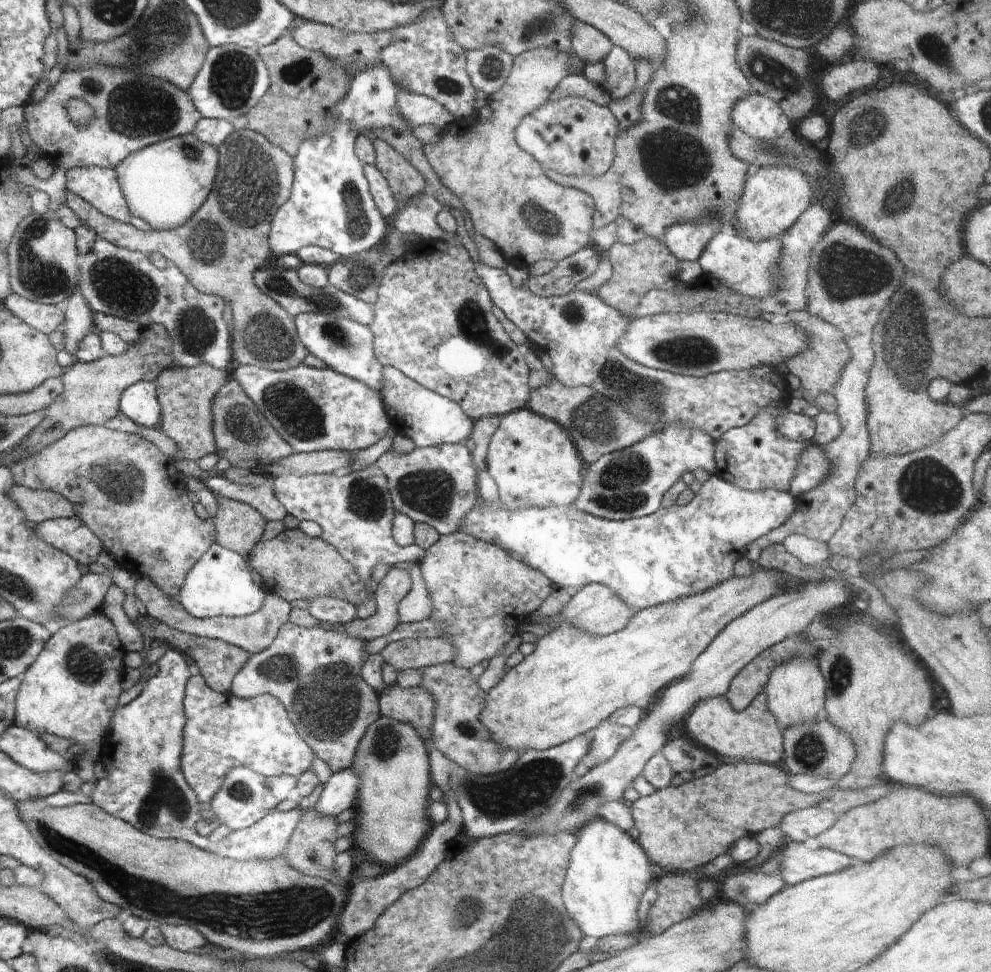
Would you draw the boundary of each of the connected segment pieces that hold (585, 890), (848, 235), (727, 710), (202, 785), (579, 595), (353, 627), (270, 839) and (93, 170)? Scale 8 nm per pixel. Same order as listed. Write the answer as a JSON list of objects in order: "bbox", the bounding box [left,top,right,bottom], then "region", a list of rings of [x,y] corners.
[{"bbox":[561,816,655,944],"region":[[[600,816],[576,835],[578,842],[570,852],[561,894],[565,911],[580,928],[584,944],[606,936],[638,933],[636,912],[640,898],[655,881],[645,850],[626,830]]]},{"bbox":[745,222,904,565],"region":[[[836,222],[810,253],[807,274],[808,290],[805,310],[812,316],[832,324],[841,334],[844,334],[843,342],[847,344],[852,356],[850,362],[842,368],[838,382],[832,388],[838,404],[835,413],[838,415],[842,432],[832,442],[822,446],[824,456],[828,458],[828,464],[830,464],[830,472],[826,474],[826,478],[805,494],[794,498],[796,508],[784,524],[749,544],[745,556],[753,565],[756,564],[764,548],[781,544],[792,534],[802,534],[827,544],[840,528],[848,509],[854,504],[860,464],[868,460],[871,446],[864,390],[868,384],[868,372],[874,366],[872,328],[878,324],[880,312],[885,309],[884,306],[888,304],[890,296],[896,292],[904,276],[904,266],[896,258],[896,252],[892,254],[892,248],[886,248],[884,244],[878,244],[878,240],[868,238],[862,230],[858,230],[850,222]]]},{"bbox":[684,690,784,765],"region":[[[762,690],[744,710],[736,712],[724,695],[708,696],[692,706],[684,722],[697,745],[721,756],[723,762],[758,761],[781,765],[784,752],[783,729],[768,710],[766,702],[768,698],[765,690]]]},{"bbox":[181,674,315,804],"region":[[[201,674],[189,676],[186,681],[183,700],[186,724],[182,738],[181,769],[188,786],[196,793],[200,804],[210,804],[216,792],[220,790],[224,778],[232,768],[246,766],[250,770],[266,777],[290,775],[297,777],[312,766],[315,754],[312,749],[298,736],[296,728],[286,714],[280,700],[275,696],[263,694],[256,698],[238,698],[231,692],[216,692],[208,688]]]},{"bbox":[516,583,636,639],"region":[[[590,583],[584,585],[581,589],[572,591],[570,600],[560,608],[560,611],[550,617],[548,624],[524,624],[516,625],[516,635],[521,636],[523,633],[534,633],[538,639],[546,634],[550,634],[552,630],[560,628],[562,624],[570,624],[574,628],[580,628],[584,632],[592,632],[596,636],[600,634],[610,634],[616,632],[620,628],[624,628],[624,624],[636,614],[636,608],[630,608],[628,604],[620,600],[620,596],[616,596],[608,586],[604,584]]]},{"bbox":[330,567,412,641],"region":[[[392,567],[375,589],[376,613],[364,621],[334,625],[330,628],[338,634],[348,634],[358,640],[371,641],[378,636],[389,635],[398,622],[398,605],[410,592],[412,579],[407,570]]]},{"bbox":[210,808,302,862],"region":[[[298,808],[289,811],[272,809],[264,818],[257,820],[256,824],[242,830],[232,831],[226,838],[214,842],[210,851],[220,856],[244,862],[254,860],[254,858],[276,858],[278,854],[284,852],[292,832],[294,832],[294,828],[296,828],[296,824],[300,820],[300,816],[302,816],[302,811]]]},{"bbox":[66,166,133,223],"region":[[[96,166],[67,169],[66,189],[88,201],[104,216],[125,223],[129,223],[130,216],[133,216],[115,169]]]}]

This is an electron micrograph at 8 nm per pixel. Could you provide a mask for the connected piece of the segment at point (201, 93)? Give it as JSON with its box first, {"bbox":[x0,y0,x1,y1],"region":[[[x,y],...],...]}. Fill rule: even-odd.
{"bbox":[187,45,270,123],"region":[[[240,45],[210,47],[204,64],[192,81],[187,94],[202,117],[226,120],[234,123],[240,116],[247,115],[270,88],[268,68],[259,52]]]}

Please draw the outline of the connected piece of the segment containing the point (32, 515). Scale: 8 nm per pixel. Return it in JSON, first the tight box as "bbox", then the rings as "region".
{"bbox":[9,484,76,526],"region":[[[17,484],[10,489],[9,496],[24,510],[33,526],[55,518],[76,517],[74,504],[52,490],[32,490]]]}

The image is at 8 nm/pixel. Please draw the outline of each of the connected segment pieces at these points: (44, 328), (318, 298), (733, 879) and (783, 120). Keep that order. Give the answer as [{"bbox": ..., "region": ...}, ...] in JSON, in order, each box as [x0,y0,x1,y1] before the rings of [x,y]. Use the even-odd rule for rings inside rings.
[{"bbox":[6,292,64,335],"region":[[[14,292],[7,296],[6,305],[20,320],[48,335],[64,322],[62,306],[32,302]]]},{"bbox":[253,260,374,326],"region":[[[272,260],[260,266],[260,268],[254,272],[253,279],[256,286],[260,288],[266,296],[270,296],[270,298],[276,300],[292,318],[296,318],[298,314],[322,313],[335,316],[336,318],[350,318],[350,320],[355,320],[364,326],[370,326],[372,320],[374,320],[373,305],[354,296],[350,296],[350,294],[346,294],[346,292],[342,292],[330,284],[322,288],[308,286],[298,278],[296,270],[277,266],[273,264]]]},{"bbox":[722,870,788,907],"region":[[[742,870],[736,872],[734,876],[727,873],[724,877],[722,894],[738,904],[748,904],[748,907],[755,907],[762,904],[762,900],[768,900],[772,894],[776,894],[782,888],[788,888],[784,878],[780,878],[777,873],[765,874],[762,872]]]},{"bbox":[730,91,794,140],"region":[[[755,91],[734,104],[730,118],[744,134],[760,140],[776,139],[794,126],[770,96]]]}]

